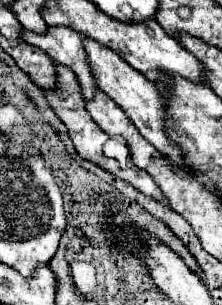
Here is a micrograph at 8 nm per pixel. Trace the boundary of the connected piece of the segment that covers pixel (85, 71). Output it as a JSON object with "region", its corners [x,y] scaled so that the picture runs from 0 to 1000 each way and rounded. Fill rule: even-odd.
{"region":[[[257,82],[257,89],[221,89],[212,108],[149,108],[104,95],[95,115],[131,148],[158,148],[185,167],[203,167],[239,200],[302,213],[347,246],[365,311],[383,325],[419,318],[437,279],[419,272],[419,252],[401,239],[401,207],[365,148],[365,115],[347,102]]]}

